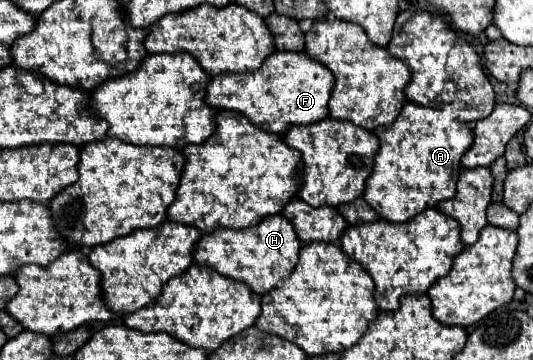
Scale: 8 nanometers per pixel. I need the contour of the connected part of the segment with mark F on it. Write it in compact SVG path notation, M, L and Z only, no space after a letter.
M275 51L255 71L223 73L211 77L207 85L207 103L217 109L231 109L247 115L251 123L273 133L287 133L293 125L311 125L329 115L327 101L335 85L333 73L307 53Z

